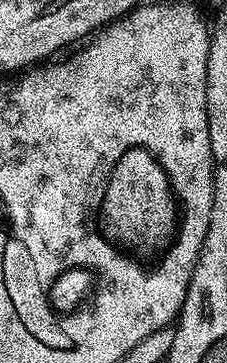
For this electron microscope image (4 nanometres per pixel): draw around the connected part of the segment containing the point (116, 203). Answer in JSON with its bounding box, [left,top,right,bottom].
[100,147,177,248]

